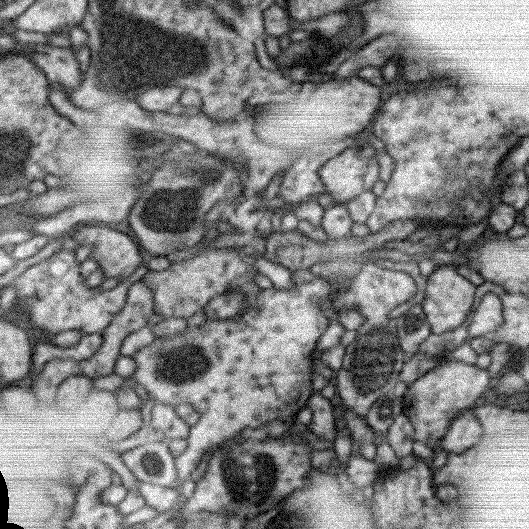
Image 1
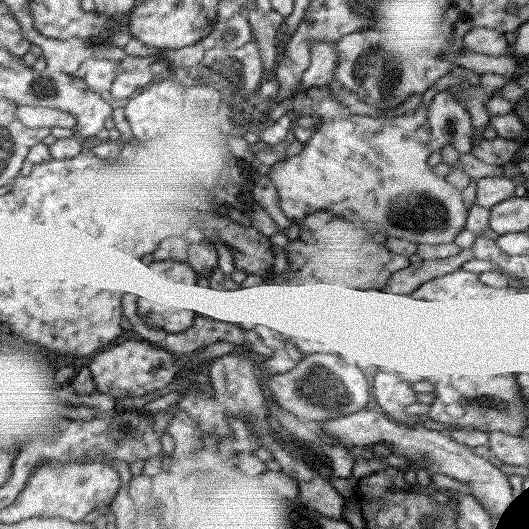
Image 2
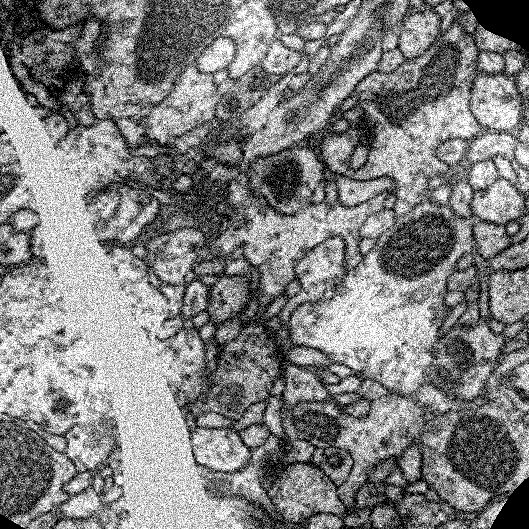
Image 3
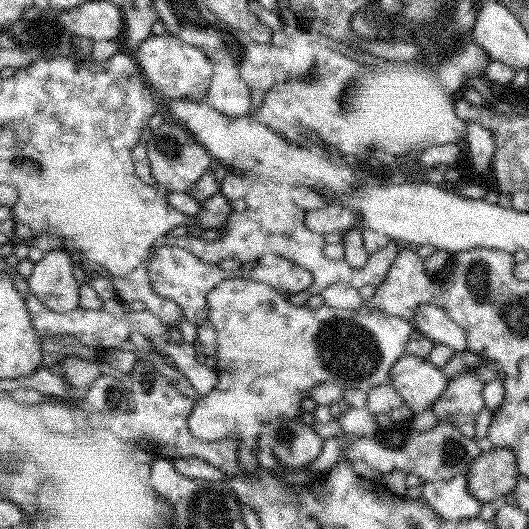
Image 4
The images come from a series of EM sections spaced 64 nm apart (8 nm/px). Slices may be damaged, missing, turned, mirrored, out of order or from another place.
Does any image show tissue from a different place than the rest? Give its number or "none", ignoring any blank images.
none

